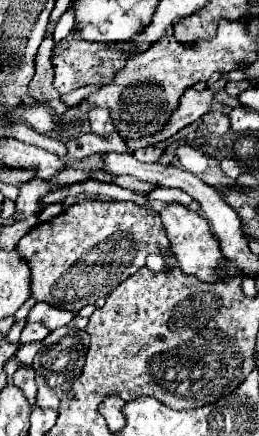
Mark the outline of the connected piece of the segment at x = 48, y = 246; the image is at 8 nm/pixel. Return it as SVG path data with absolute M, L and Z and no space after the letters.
M82 201L70 205L64 213L52 221L36 225L26 237L20 239L16 251L28 261L32 271L32 297L44 301L56 309L78 313L88 303L96 303L100 297L108 297L124 279L144 267L150 253L168 255L170 243L164 231L164 223L158 213L138 207L134 203L106 203L106 201Z

